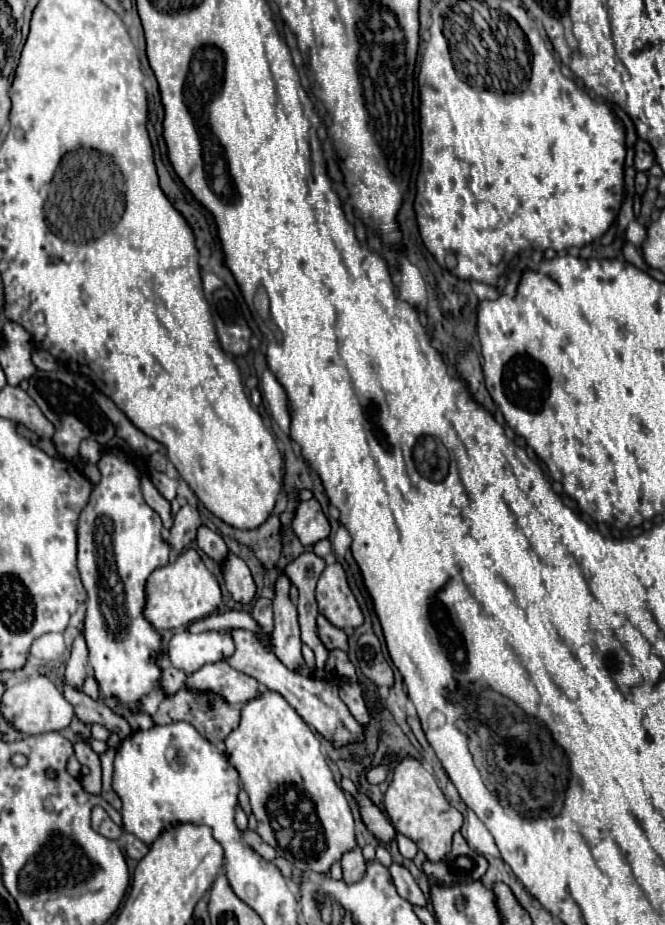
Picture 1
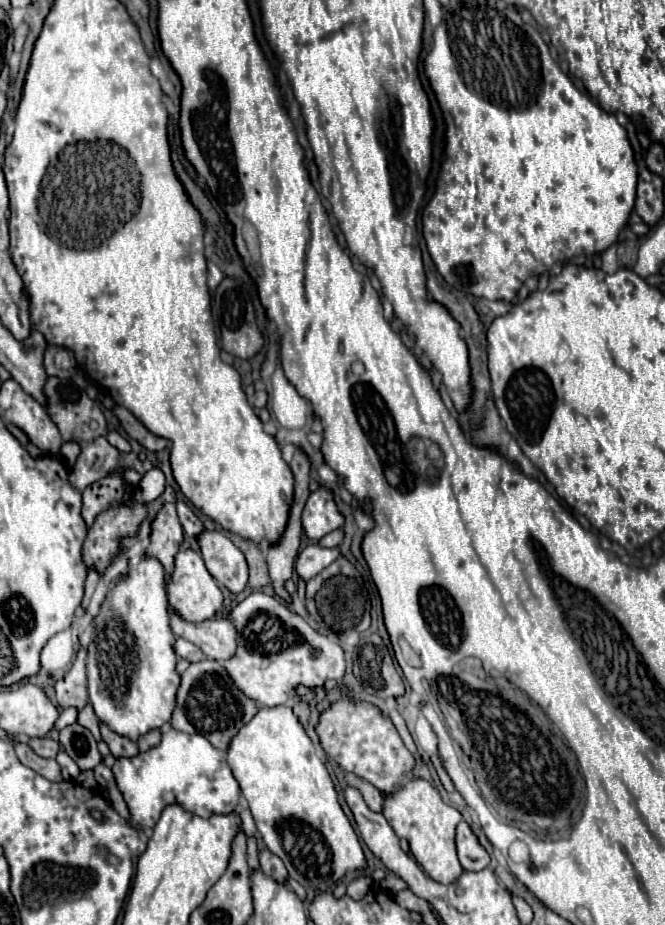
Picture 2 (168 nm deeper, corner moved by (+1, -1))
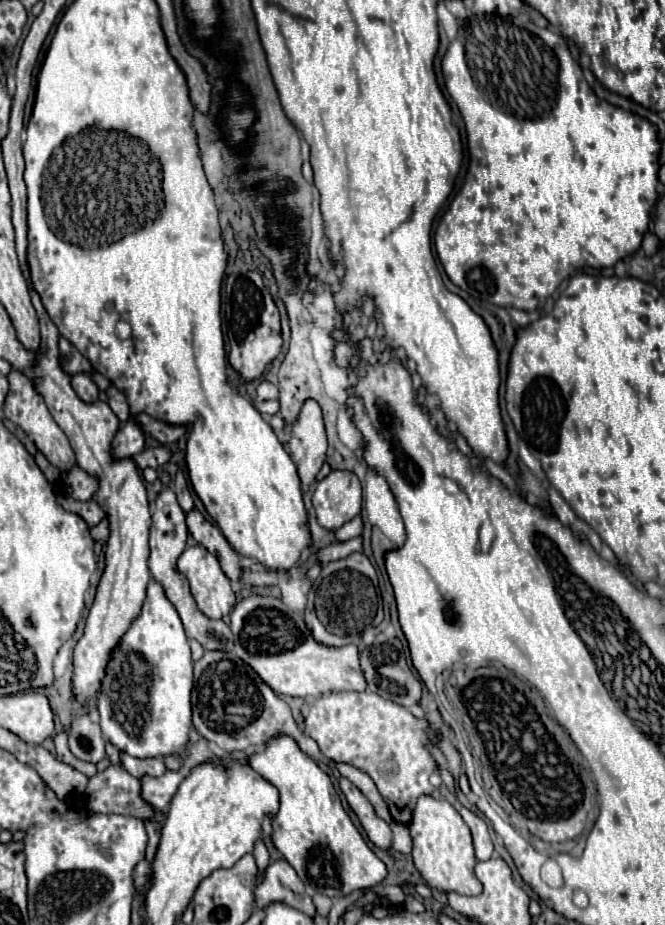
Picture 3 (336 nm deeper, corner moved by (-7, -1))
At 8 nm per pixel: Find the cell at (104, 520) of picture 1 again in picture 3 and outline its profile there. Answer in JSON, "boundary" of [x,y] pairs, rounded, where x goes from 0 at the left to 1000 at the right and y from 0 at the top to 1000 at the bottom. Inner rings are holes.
{"boundary":[[[226,625],[220,636],[220,649],[214,653],[208,668],[198,672],[192,683],[168,703],[168,709],[159,718],[159,729],[147,746],[147,770],[153,791],[174,809],[192,813],[195,817],[226,819],[274,813],[280,809],[283,791],[289,787],[286,748],[289,748],[289,714],[283,690],[277,685],[274,672],[268,670],[265,657],[250,646],[247,634],[235,625]]]}

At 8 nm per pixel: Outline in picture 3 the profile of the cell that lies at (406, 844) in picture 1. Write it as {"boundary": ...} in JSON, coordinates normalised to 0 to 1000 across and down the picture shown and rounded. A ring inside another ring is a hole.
{"boundary":[[[586,889],[589,893],[589,899],[592,899],[592,912],[589,917],[605,921],[605,923],[617,923],[620,921],[620,908],[617,908],[617,902],[614,902],[614,895],[602,889]]]}

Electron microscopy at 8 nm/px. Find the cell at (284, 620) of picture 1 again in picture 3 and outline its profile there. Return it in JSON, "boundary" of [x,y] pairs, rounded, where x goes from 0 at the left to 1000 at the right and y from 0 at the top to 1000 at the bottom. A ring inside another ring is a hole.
{"boundary":[[[460,432],[451,454],[439,461],[442,474],[433,478],[436,493],[448,504],[454,530],[463,532],[475,523],[475,512],[490,499],[490,467],[481,439],[472,432]]]}

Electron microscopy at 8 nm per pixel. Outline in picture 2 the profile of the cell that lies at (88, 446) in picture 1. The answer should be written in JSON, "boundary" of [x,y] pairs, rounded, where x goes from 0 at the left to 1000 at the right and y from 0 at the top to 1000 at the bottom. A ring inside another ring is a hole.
{"boundary":[[[150,471],[147,476],[123,480],[123,491],[108,504],[102,519],[111,528],[123,532],[129,525],[165,512],[177,504],[177,497],[180,497],[180,486],[171,484],[156,471]]]}

